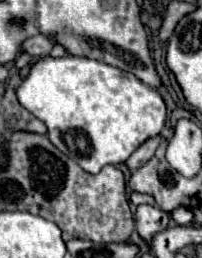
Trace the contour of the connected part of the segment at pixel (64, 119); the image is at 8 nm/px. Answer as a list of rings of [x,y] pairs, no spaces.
[[[42,57],[32,67],[28,77],[16,89],[20,105],[48,127],[48,137],[54,147],[68,155],[88,173],[98,173],[104,165],[124,163],[146,139],[156,137],[166,121],[166,105],[156,89],[136,79],[132,73],[120,71],[102,61],[88,57]]]

